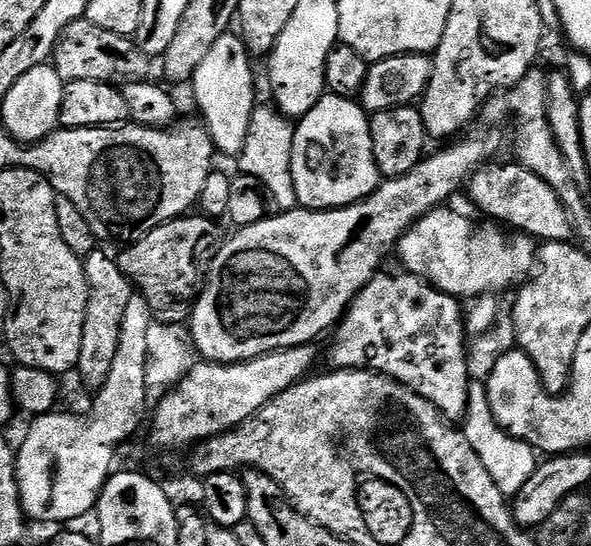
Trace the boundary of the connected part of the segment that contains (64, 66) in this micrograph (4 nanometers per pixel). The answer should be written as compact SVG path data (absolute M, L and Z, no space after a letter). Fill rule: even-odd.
M86 17L77 19L77 23L69 23L65 27L61 39L57 39L57 47L53 58L53 67L64 83L68 81L105 81L108 83L126 83L128 81L145 81L152 76L152 58L141 51L134 40L121 35L113 35L113 31L104 31L97 23L89 23Z

